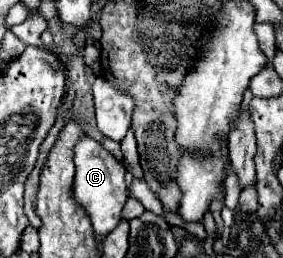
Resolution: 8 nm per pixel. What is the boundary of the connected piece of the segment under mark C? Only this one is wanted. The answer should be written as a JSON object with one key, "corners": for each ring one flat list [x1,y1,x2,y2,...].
{"corners":[[85,136,75,146,75,182,73,196,87,210,93,230,99,238,105,238,121,220,121,210,129,198,129,190,125,184,125,168,123,164,111,156,101,142]]}

